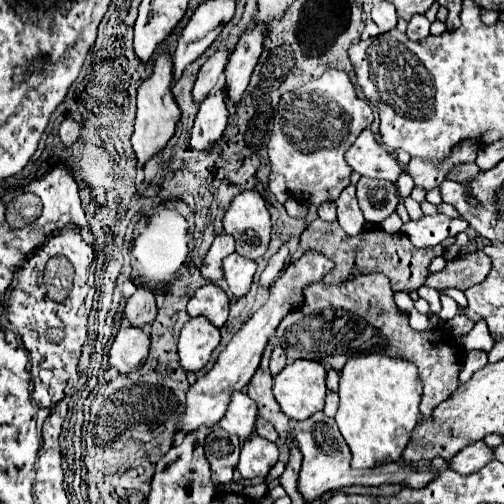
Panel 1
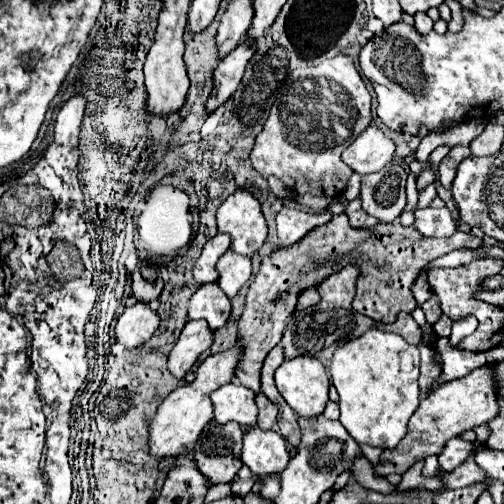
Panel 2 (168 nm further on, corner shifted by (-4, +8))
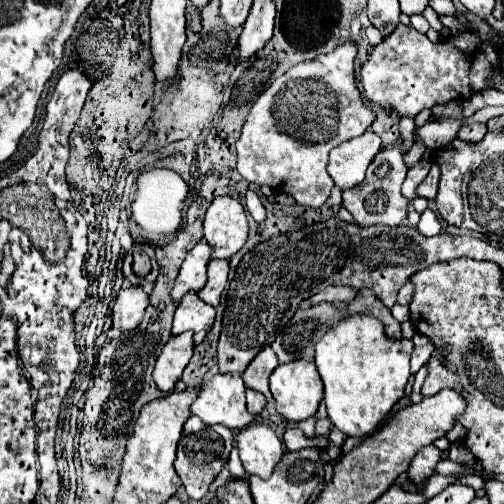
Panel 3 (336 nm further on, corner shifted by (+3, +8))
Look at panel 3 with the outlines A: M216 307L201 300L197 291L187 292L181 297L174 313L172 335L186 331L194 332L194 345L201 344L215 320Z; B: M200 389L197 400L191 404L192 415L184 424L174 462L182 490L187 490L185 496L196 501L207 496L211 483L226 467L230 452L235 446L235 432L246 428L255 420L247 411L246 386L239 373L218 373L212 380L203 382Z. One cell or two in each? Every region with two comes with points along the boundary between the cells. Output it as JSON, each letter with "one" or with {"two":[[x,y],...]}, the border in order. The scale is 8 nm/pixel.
{"A":"one","B":{"two":[[192,415],[196,415],[209,425],[221,423],[234,432]]}}

